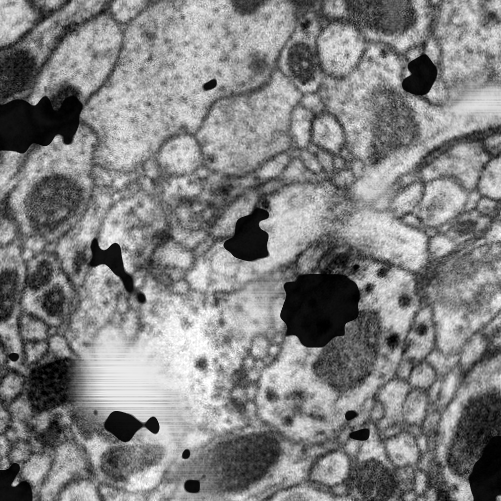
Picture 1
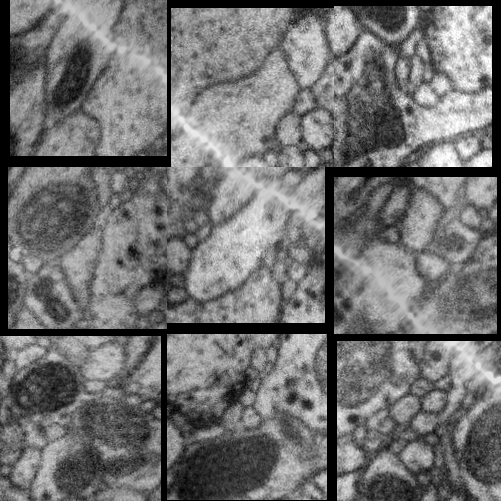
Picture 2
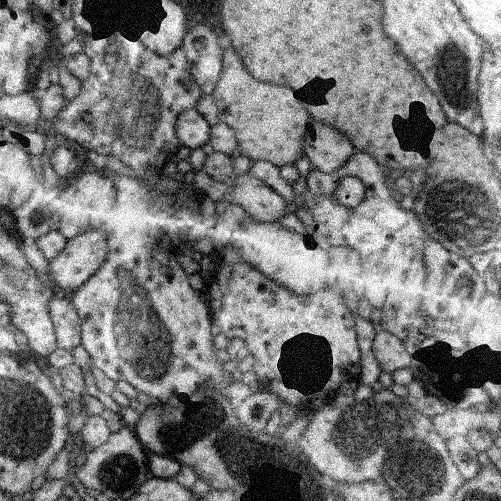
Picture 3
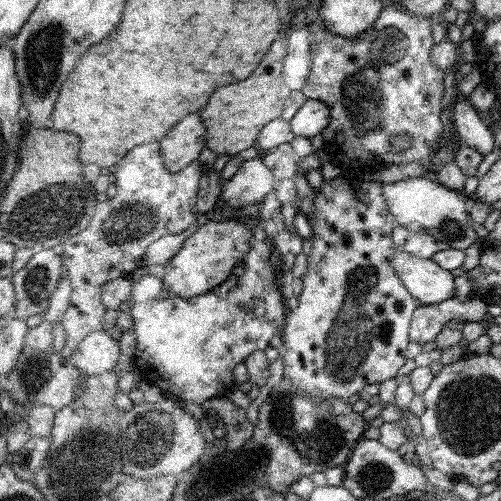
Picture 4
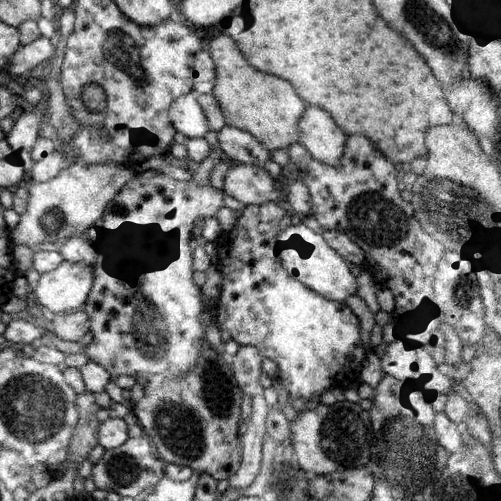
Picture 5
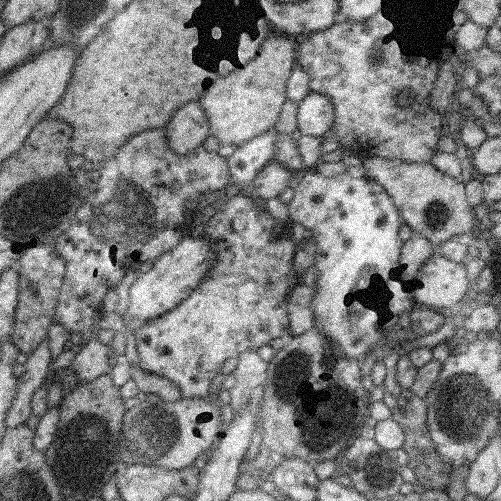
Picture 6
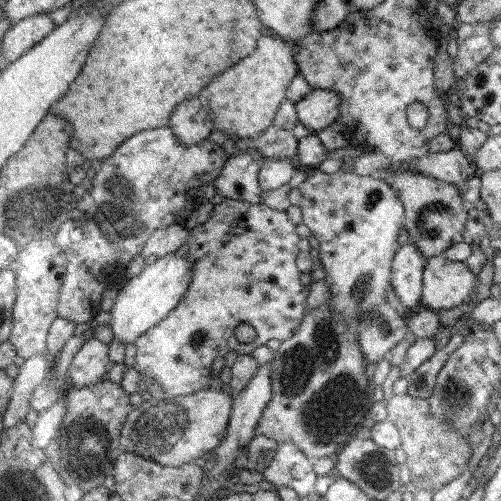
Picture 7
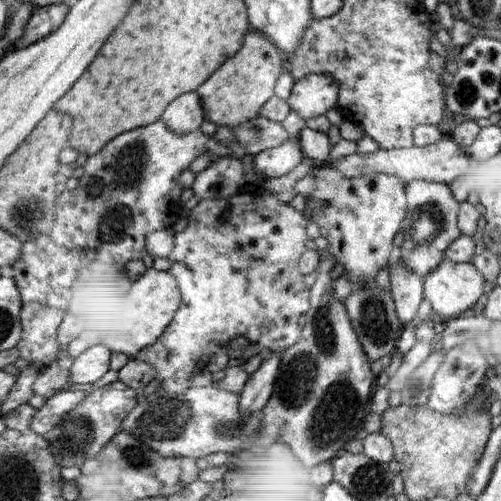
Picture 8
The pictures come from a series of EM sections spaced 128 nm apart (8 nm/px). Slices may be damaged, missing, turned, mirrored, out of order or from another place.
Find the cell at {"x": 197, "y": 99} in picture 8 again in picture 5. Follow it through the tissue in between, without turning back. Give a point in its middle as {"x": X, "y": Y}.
{"x": 322, "y": 138}

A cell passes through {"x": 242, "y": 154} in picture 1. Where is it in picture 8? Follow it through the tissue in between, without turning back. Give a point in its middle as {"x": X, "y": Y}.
{"x": 236, "y": 93}

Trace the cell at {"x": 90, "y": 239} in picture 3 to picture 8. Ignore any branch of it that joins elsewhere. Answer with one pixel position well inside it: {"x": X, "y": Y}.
{"x": 451, "y": 289}

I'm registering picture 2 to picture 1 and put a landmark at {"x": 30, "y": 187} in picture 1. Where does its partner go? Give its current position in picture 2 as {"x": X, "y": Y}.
{"x": 26, "y": 206}

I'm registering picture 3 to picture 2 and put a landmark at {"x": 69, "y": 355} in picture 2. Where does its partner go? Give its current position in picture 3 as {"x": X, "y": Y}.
{"x": 418, "y": 342}

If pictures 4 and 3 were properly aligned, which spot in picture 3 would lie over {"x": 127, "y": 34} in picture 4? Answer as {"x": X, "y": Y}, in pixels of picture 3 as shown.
{"x": 372, "y": 26}

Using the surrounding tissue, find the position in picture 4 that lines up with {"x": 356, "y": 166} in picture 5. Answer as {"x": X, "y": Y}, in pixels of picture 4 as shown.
{"x": 151, "y": 167}

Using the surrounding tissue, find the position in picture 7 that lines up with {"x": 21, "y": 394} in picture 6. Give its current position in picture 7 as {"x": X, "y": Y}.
{"x": 21, "y": 394}

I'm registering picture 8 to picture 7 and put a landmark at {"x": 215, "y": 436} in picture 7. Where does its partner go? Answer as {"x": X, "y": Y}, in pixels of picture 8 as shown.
{"x": 209, "y": 438}

